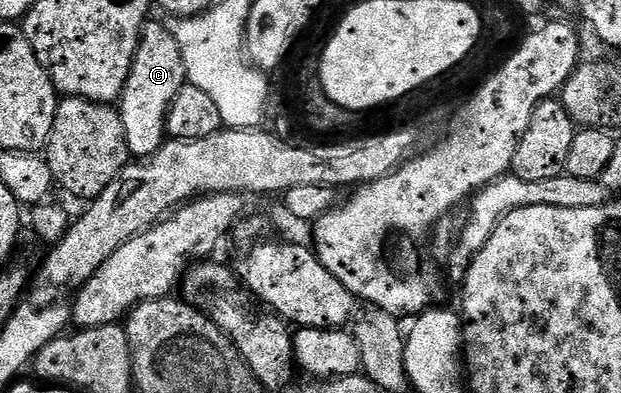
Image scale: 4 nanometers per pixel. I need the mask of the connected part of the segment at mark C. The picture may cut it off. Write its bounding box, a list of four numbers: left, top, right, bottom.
[118,23,188,157]

